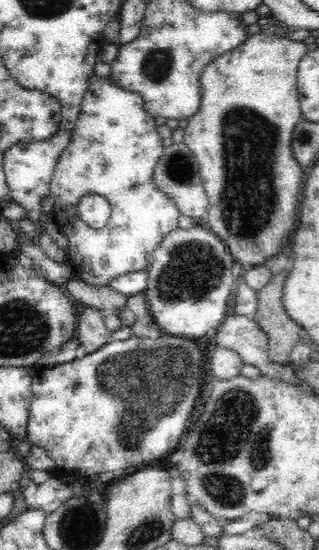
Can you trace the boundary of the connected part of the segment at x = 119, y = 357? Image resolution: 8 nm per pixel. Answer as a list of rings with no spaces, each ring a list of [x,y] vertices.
[[[162,335],[156,340],[136,338],[112,340],[99,350],[72,362],[40,368],[32,384],[25,440],[42,448],[55,462],[55,468],[80,477],[102,472],[136,469],[140,462],[176,454],[190,426],[190,412],[202,388],[202,354],[187,336]]]

